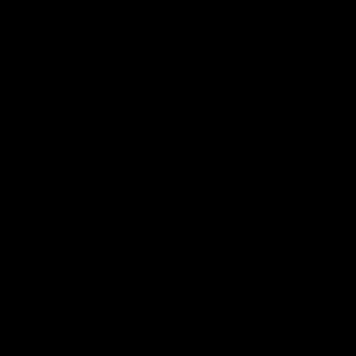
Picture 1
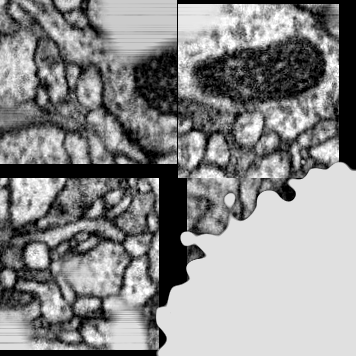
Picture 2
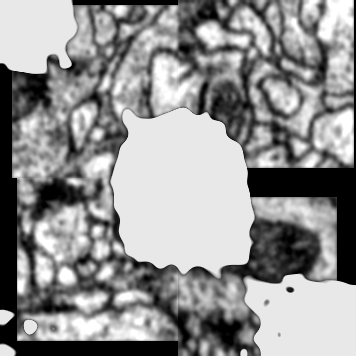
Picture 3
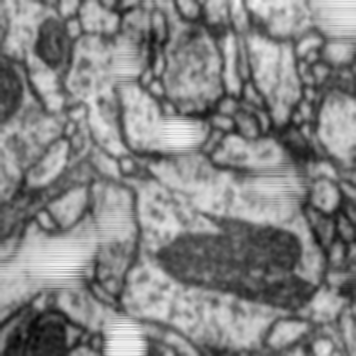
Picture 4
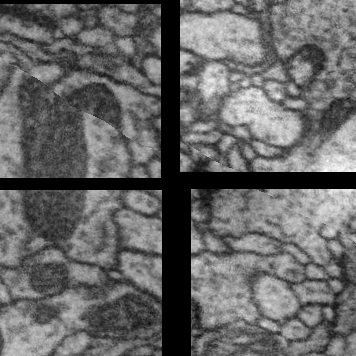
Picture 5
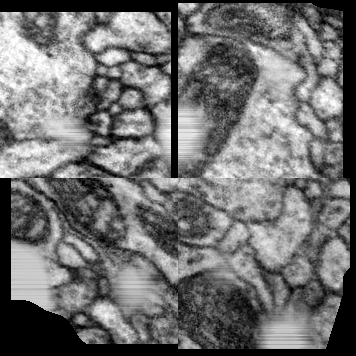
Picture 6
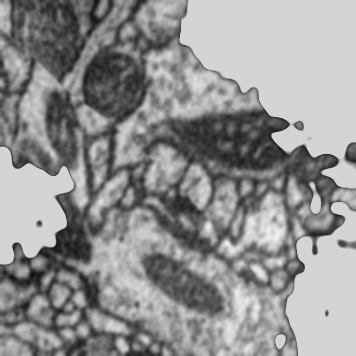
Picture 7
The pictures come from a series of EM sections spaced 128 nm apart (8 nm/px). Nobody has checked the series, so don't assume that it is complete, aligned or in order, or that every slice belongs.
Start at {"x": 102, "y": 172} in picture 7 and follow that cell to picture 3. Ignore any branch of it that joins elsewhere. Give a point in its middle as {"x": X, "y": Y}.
{"x": 169, "y": 32}

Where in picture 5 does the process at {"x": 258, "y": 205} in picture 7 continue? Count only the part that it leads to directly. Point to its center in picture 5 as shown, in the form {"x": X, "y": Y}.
{"x": 267, "y": 120}

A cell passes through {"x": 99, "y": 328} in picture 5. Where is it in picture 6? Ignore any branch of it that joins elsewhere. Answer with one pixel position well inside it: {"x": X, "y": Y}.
{"x": 102, "y": 203}

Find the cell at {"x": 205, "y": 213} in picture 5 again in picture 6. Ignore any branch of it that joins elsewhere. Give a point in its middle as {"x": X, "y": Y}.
{"x": 101, "y": 124}

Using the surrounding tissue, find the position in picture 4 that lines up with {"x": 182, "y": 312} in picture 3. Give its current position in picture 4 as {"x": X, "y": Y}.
{"x": 175, "y": 326}

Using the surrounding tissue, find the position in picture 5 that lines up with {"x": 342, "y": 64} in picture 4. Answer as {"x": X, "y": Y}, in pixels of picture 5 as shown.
{"x": 305, "y": 58}

